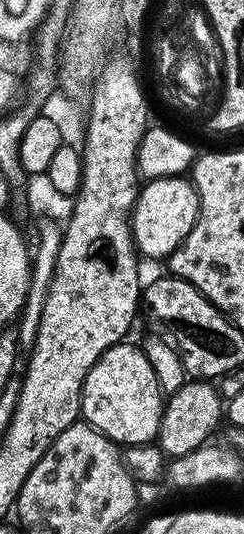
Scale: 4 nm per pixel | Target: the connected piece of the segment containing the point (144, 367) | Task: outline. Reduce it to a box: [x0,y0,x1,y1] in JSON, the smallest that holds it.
[81,345,163,446]

